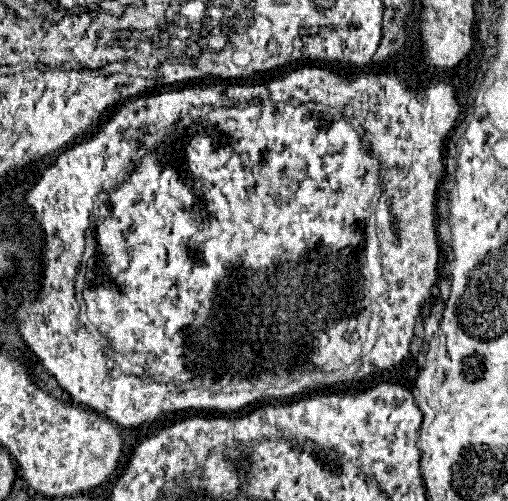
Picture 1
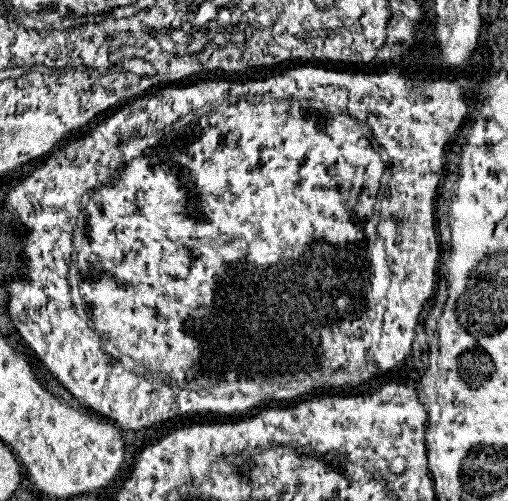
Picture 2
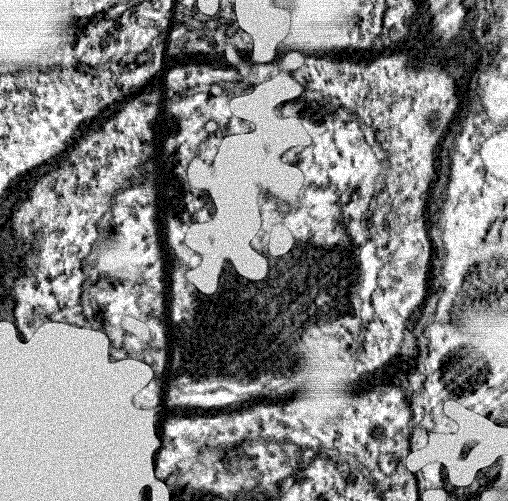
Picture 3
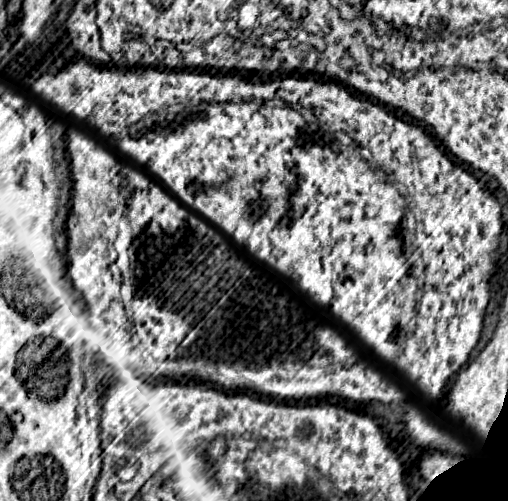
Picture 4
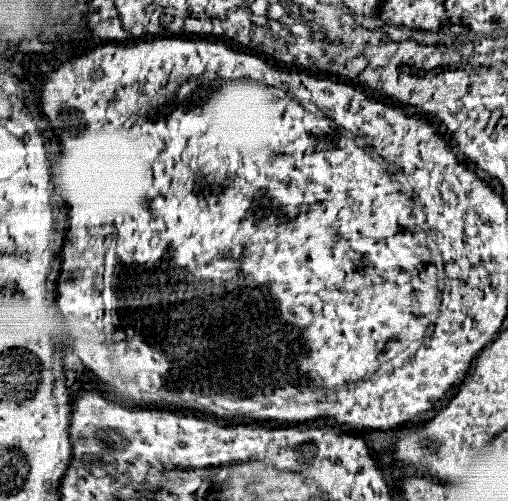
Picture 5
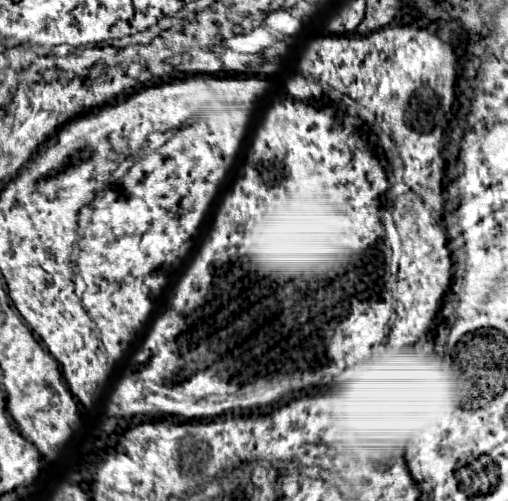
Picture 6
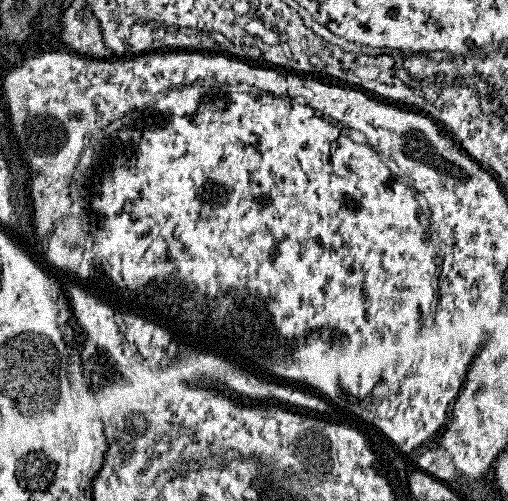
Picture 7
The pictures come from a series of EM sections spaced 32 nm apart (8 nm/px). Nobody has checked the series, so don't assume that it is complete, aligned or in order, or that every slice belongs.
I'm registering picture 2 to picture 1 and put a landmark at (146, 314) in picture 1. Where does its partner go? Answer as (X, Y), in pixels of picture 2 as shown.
(147, 307)

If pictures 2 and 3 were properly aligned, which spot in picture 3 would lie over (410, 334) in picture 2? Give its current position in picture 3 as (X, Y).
(397, 334)

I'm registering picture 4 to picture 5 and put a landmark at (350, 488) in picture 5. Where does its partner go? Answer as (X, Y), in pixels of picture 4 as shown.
(353, 470)

